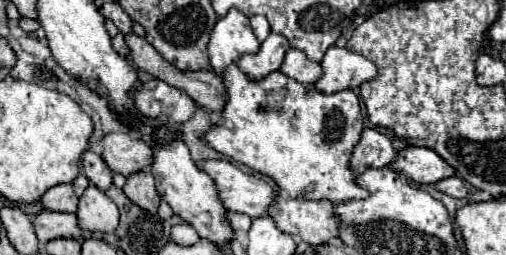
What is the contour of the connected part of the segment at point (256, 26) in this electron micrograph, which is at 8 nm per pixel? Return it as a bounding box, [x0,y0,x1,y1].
[251,16,271,42]

